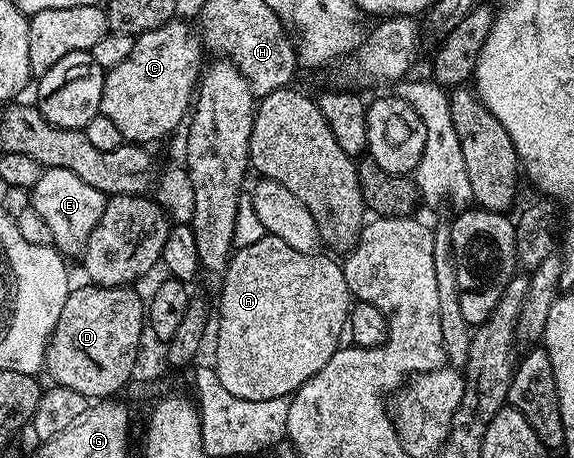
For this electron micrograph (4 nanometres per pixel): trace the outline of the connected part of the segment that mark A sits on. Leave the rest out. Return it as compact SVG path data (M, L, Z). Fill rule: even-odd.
M267 235L258 239L258 243L250 243L250 247L242 247L233 252L228 263L228 270L222 275L224 286L220 289L220 326L216 329L216 361L214 361L214 368L218 379L221 380L222 387L230 391L232 395L248 400L291 398L292 394L301 389L310 378L318 375L318 371L322 371L322 367L326 367L326 363L330 363L330 355L334 355L336 350L341 348L340 336L342 338L345 336L348 311L354 304L354 298L346 283L343 264L339 260L331 261L322 254L323 252L320 251L314 253L294 251L294 247L290 247L290 243L282 243L282 239Z

